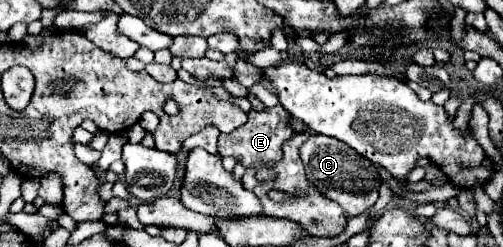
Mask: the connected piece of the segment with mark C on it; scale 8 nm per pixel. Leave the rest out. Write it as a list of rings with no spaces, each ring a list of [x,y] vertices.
[[[313,134],[301,148],[301,160],[305,164],[307,180],[329,200],[337,202],[349,216],[357,216],[371,208],[379,198],[381,178],[371,160],[359,156],[353,148],[331,136]]]

